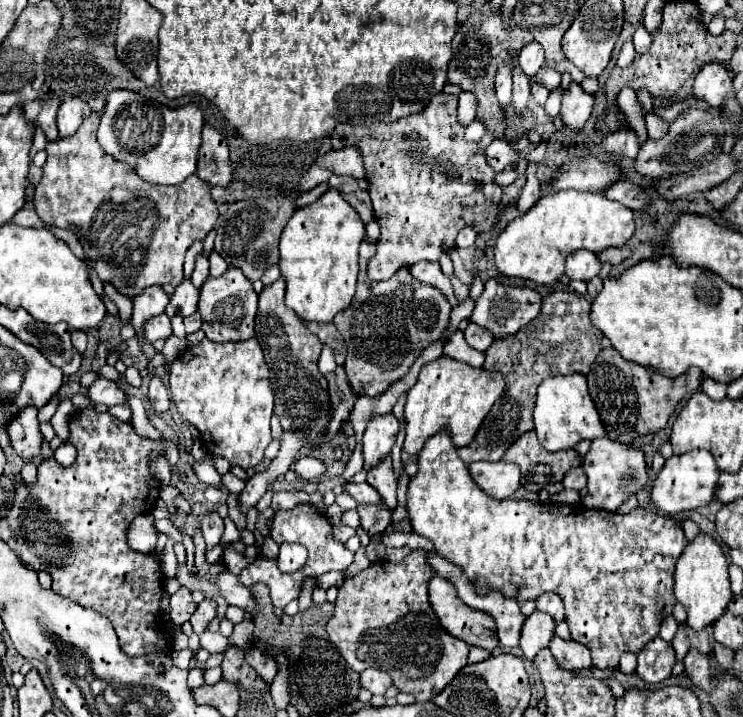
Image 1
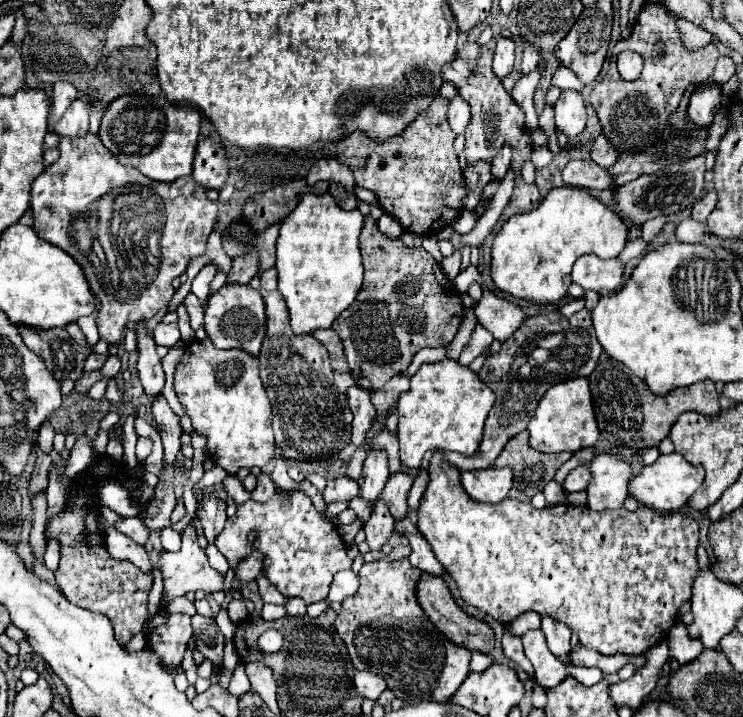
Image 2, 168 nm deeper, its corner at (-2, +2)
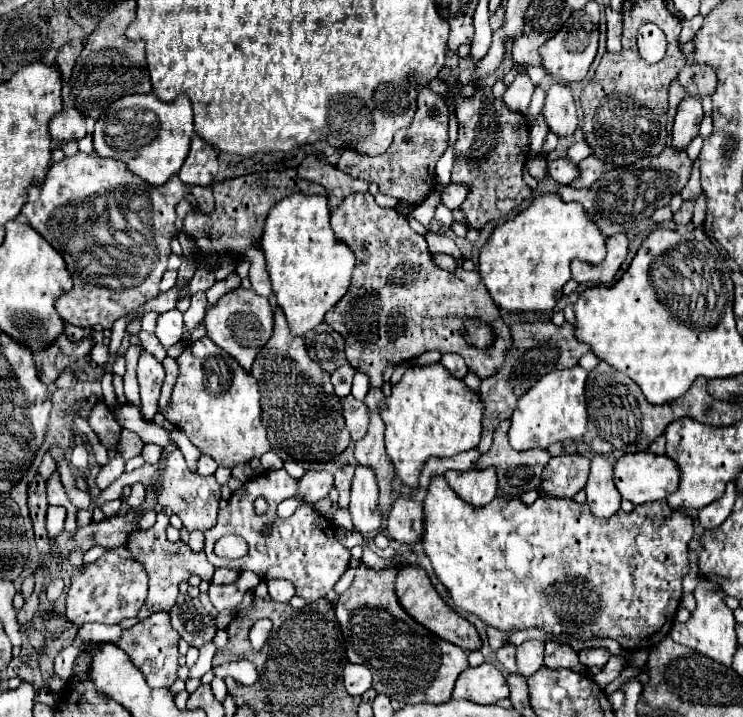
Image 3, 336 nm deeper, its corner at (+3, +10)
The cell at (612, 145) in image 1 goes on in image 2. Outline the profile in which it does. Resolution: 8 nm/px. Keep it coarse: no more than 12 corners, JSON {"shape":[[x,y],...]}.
{"shape":[[601,134],[591,148],[591,160],[603,168],[617,160],[617,150]]}

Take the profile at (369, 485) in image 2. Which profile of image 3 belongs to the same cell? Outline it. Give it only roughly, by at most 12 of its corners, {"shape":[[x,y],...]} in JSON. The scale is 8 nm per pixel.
{"shape":[[356,466],[348,510],[360,534],[382,526],[374,468]]}

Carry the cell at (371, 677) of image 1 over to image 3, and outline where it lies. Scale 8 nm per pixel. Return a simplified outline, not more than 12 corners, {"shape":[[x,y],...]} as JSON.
{"shape":[[346,664],[344,686],[362,696],[372,686],[372,674],[362,664]]}

